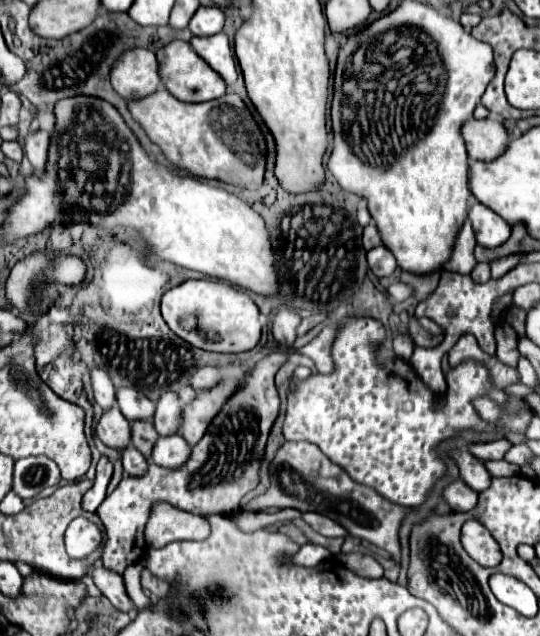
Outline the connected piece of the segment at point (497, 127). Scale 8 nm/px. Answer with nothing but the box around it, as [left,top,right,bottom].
[461,118,509,162]

